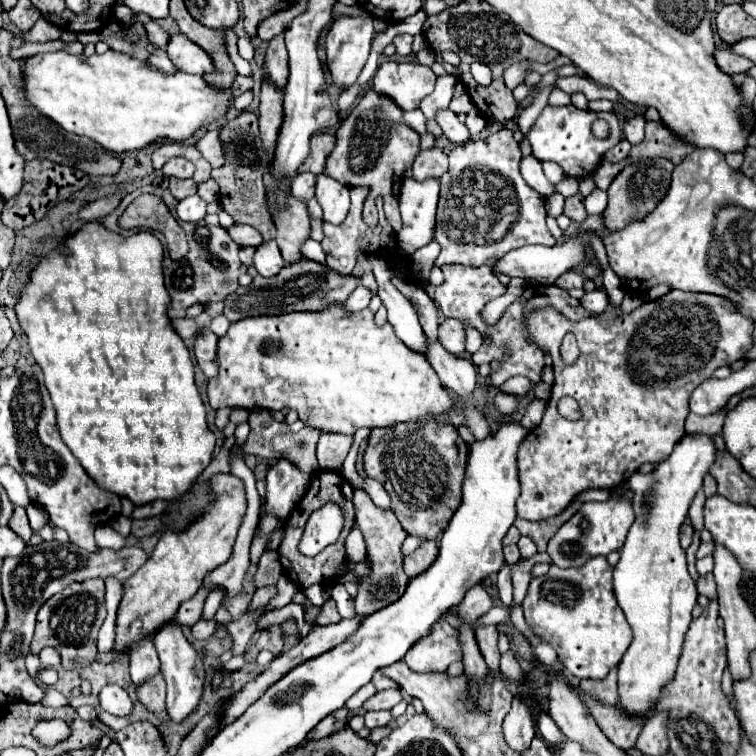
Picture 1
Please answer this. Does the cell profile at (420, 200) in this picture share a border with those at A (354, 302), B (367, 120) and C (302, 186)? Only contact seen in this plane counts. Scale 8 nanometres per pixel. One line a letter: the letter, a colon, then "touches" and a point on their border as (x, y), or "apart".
A: apart
B: touches (399, 207)
C: apart

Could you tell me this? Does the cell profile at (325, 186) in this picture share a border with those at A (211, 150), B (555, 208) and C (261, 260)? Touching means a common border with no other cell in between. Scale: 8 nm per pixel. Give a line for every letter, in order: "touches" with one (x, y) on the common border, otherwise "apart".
A: apart
B: apart
C: apart

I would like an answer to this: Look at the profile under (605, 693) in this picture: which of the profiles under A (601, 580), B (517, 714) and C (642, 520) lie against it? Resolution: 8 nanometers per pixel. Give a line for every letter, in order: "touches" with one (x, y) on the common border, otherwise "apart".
A: touches (598, 679)
B: apart
C: touches (616, 685)

